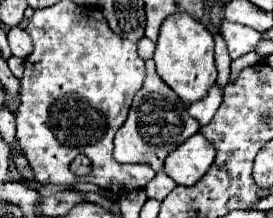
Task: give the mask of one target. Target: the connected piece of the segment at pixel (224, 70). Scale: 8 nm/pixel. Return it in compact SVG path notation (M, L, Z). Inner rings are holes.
M220 35L214 37L216 41L216 67L218 67L218 85L224 87L230 79L230 55L228 55L228 47L224 45L224 39L220 39Z

